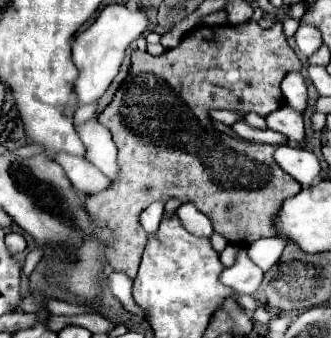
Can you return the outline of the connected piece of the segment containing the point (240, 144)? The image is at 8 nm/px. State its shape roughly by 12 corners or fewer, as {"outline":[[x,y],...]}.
{"outline":[[279,21],[133,51],[99,121],[121,177],[85,203],[137,275],[153,201],[245,247],[301,185],[209,109],[267,115],[301,61]]}

